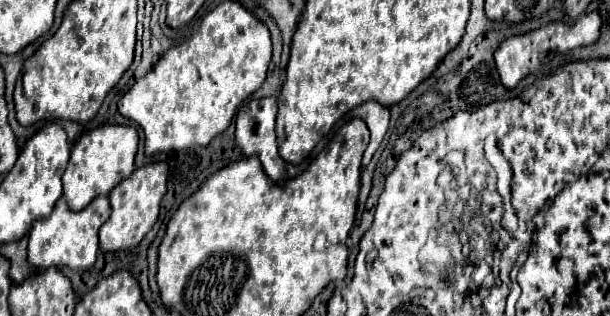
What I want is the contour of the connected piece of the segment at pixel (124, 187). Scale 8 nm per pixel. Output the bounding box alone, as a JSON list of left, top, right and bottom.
[100,163,168,251]

